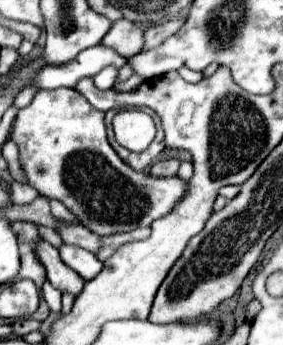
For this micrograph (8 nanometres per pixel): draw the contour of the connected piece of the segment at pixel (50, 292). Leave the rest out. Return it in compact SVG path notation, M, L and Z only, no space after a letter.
M44 281L44 285L42 285L42 295L44 295L44 299L46 299L50 311L60 313L60 307L62 307L62 293L60 293L56 287L52 287L48 281Z

